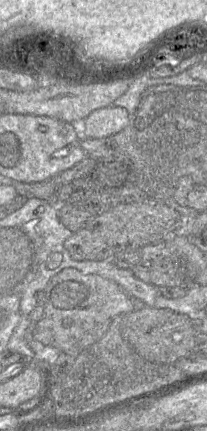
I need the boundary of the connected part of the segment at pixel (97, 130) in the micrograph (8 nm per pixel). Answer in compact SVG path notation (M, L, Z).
M115 105L91 112L80 124L81 138L107 138L123 130L129 122L126 109Z

